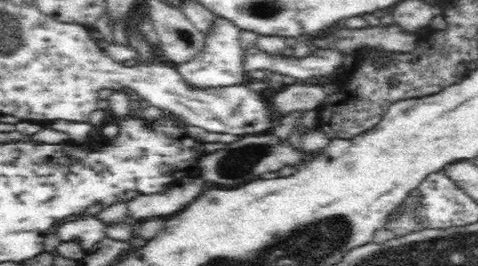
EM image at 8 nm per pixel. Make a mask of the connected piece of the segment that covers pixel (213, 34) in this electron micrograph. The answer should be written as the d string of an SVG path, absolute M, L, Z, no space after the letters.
M216 16L206 33L204 33L203 48L189 60L177 63L175 69L186 79L188 84L193 84L200 88L241 85L243 81L243 48L241 48L239 36L241 36L241 29L235 23L224 18L224 16Z

